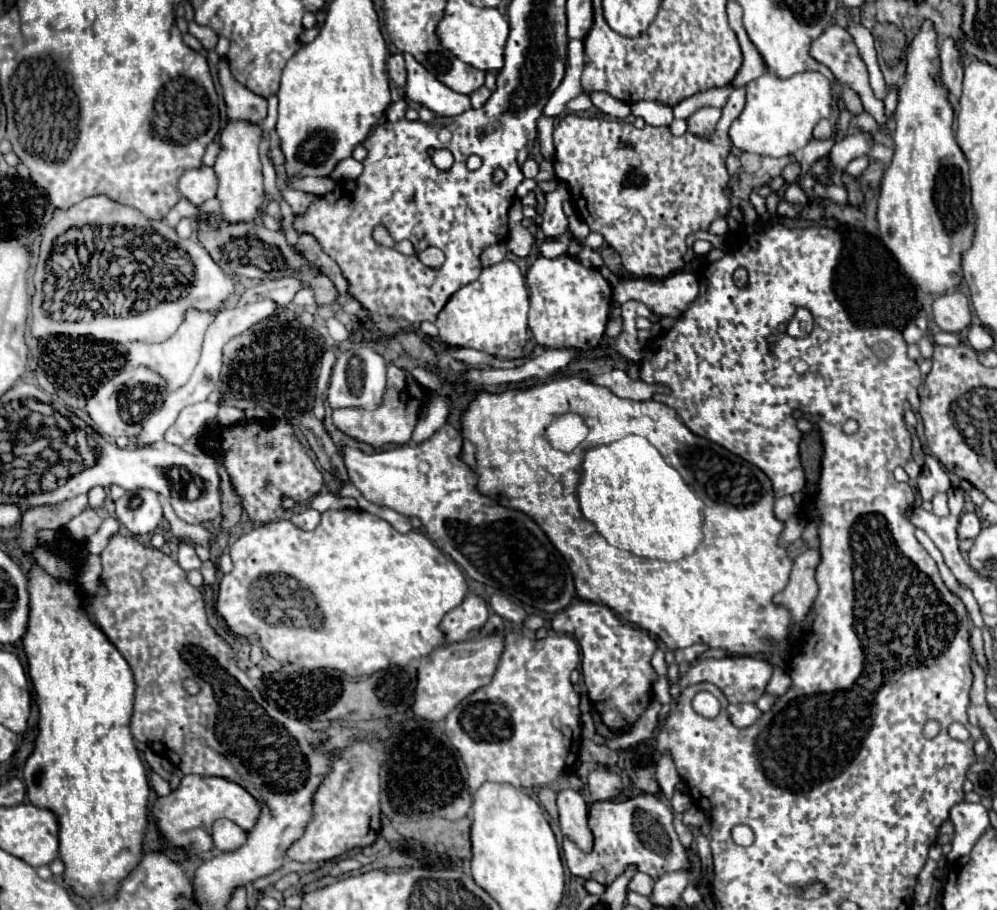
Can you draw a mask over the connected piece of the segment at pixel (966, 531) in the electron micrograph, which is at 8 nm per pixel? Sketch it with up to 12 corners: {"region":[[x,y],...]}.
{"region":[[963,512],[957,526],[959,540],[975,538],[981,522],[975,512]]}

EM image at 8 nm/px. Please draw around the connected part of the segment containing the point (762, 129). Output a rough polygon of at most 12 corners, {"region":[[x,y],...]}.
{"region":[[819,72],[763,74],[731,124],[733,146],[761,156],[805,148],[831,118]]}

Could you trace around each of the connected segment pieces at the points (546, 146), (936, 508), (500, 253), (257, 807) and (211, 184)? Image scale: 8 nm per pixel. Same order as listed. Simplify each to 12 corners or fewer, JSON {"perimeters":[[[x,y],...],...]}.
{"perimeters":[[[549,116],[537,122],[541,154],[553,158],[553,124]],[[935,494],[933,514],[947,516],[949,514],[947,494]],[[493,244],[483,250],[481,264],[493,266],[507,254],[505,244]],[[183,776],[153,814],[185,854],[229,818],[251,832],[261,804],[219,776]],[[213,168],[187,170],[179,194],[199,206],[215,196]]]}

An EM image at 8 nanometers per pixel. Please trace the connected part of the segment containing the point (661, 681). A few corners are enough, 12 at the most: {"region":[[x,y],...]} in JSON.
{"region":[[665,676],[653,684],[655,698],[665,704],[671,702],[669,684]]}

